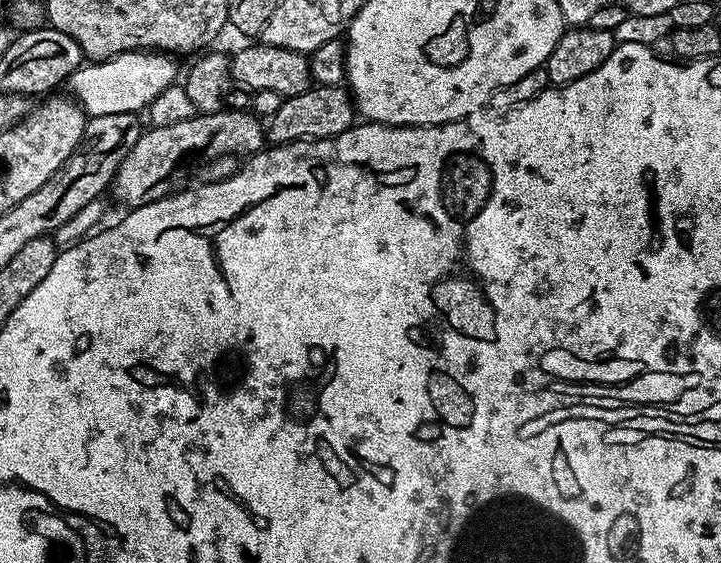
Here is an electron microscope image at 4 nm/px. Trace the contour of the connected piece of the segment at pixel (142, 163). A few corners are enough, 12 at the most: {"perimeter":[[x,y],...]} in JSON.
{"perimeter":[[248,110],[206,112],[141,131],[110,185],[140,207],[187,156],[264,151]]}

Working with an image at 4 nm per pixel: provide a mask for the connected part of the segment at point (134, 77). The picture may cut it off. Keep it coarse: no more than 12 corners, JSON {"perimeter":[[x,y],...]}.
{"perimeter":[[123,52],[72,75],[89,117],[143,113],[176,80],[162,52]]}

